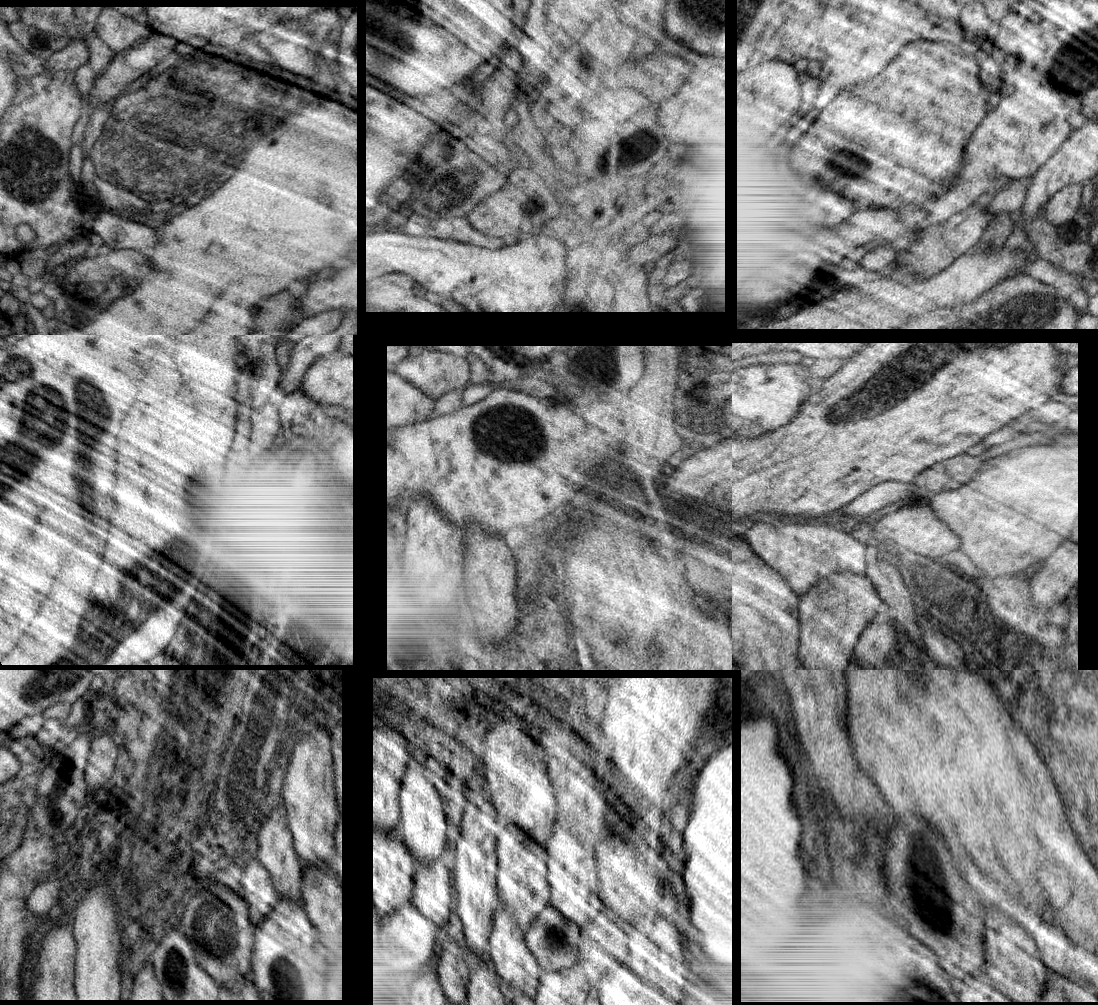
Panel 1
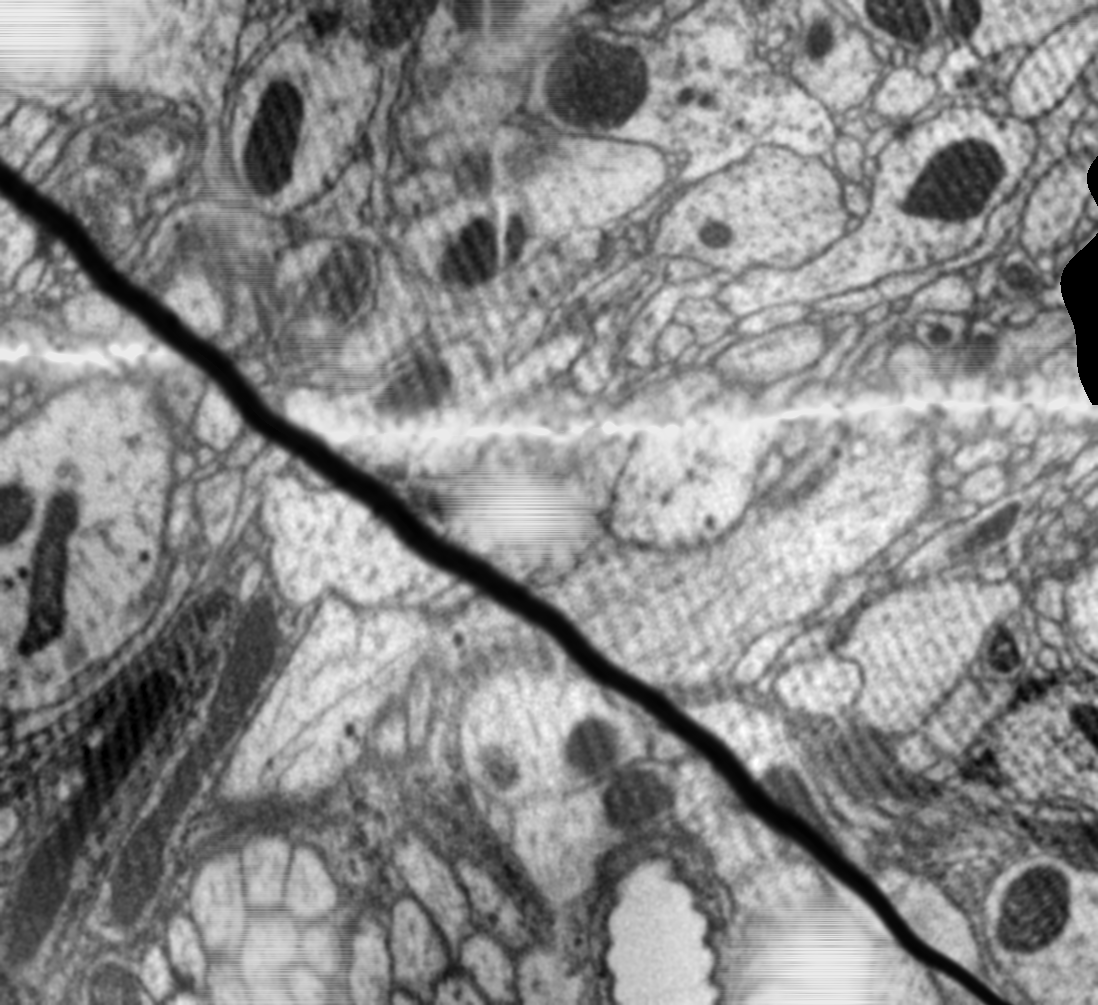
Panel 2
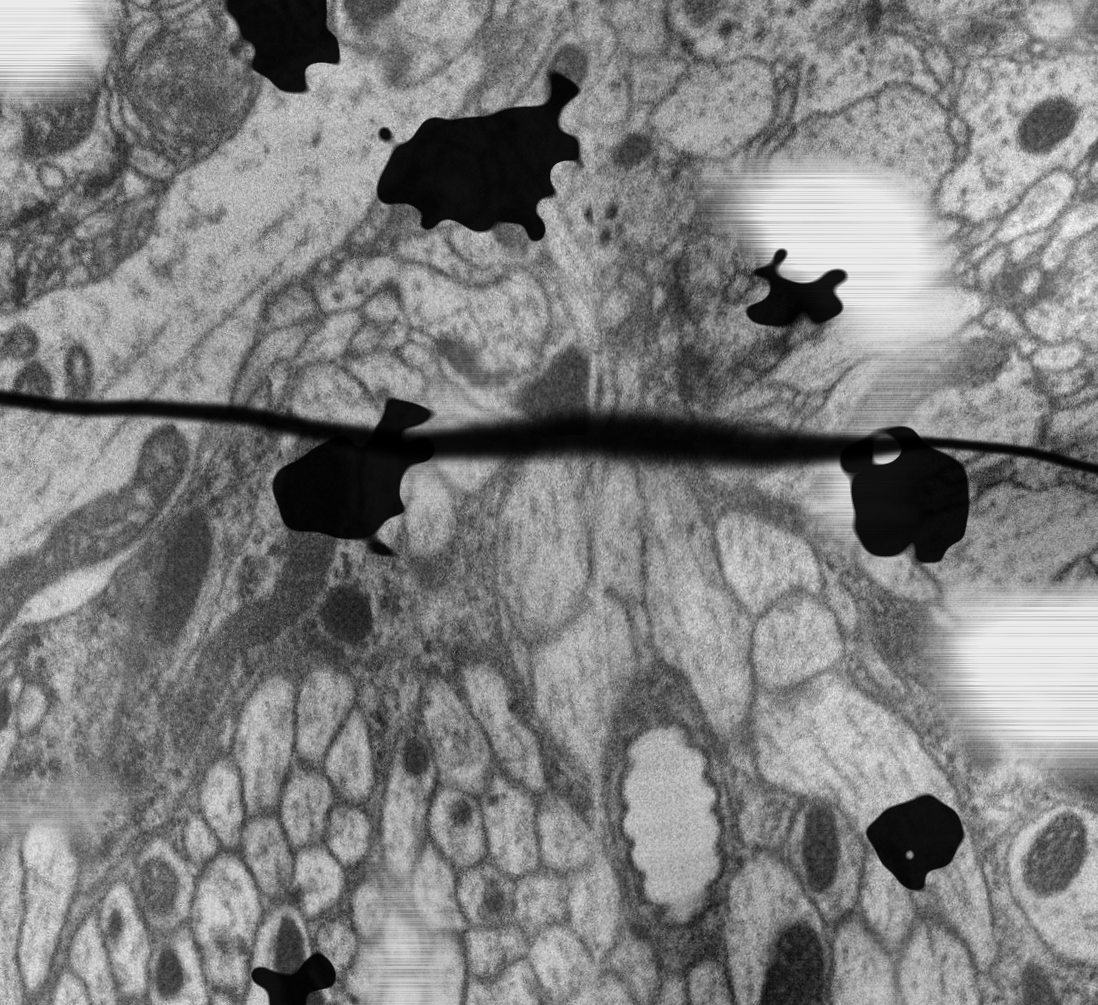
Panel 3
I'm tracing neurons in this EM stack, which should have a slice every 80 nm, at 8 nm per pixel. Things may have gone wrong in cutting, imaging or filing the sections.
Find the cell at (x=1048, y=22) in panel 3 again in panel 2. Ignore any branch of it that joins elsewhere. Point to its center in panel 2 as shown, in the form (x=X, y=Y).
(x=905, y=92)

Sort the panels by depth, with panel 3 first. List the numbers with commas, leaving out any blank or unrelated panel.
3, 1, 2

